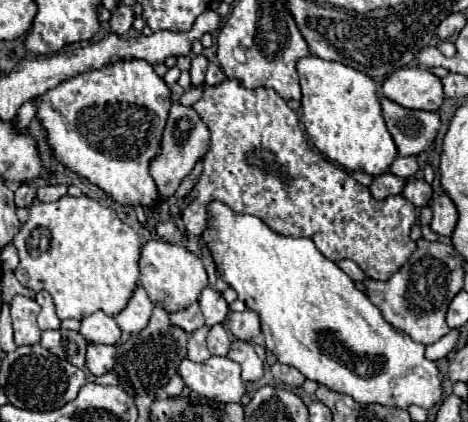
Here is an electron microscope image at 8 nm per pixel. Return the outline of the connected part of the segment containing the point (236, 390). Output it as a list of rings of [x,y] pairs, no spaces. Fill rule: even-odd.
[[[212,356],[202,364],[182,360],[178,374],[184,384],[202,398],[214,398],[224,404],[240,402],[246,392],[244,380],[240,378],[240,366],[230,358]]]

